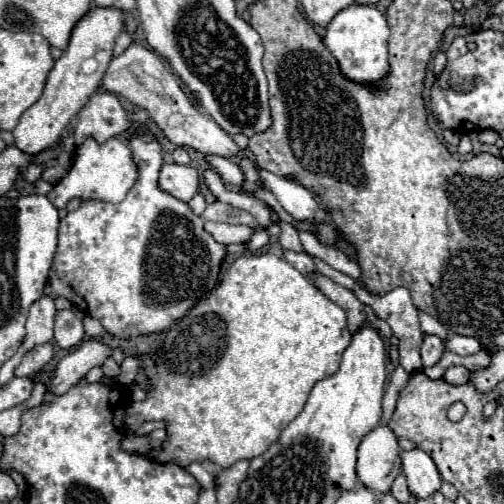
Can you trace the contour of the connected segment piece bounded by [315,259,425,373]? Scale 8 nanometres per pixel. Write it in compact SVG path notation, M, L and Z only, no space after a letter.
M315 259L315 265L317 265L317 271L319 273L323 273L323 275L327 275L329 279L333 279L335 283L339 283L339 285L343 285L343 287L347 287L347 289L351 289L355 295L357 295L357 299L361 301L361 303L365 303L365 305L369 305L383 321L387 321L389 323L389 327L393 329L393 333L395 333L395 337L399 337L399 357L401 357L401 367L407 371L407 373L413 373L413 371L419 371L421 369L421 359L419 359L419 347L421 347L421 343L423 343L423 337L425 337L425 333L421 331L421 327L419 327L419 313L417 313L417 309L413 307L413 303L411 303L411 295L409 295L409 291L407 289L403 289L403 287L397 287L397 289L393 289L393 291L389 291L389 293L385 293L383 297L379 297L379 295L373 295L373 293L369 293L369 291L365 291L355 279L351 279L349 275L345 275L345 273L341 273L341 271L335 271L333 267L329 267L327 263L323 263L321 259Z

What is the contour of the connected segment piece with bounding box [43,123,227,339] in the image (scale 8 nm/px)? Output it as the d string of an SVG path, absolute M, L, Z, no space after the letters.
M143 123L129 131L129 149L137 165L139 177L121 203L107 203L99 199L85 199L75 211L67 213L59 225L59 245L53 257L51 271L45 281L43 295L57 299L65 297L85 315L99 319L113 339L129 339L165 331L195 307L211 289L215 289L227 245L217 243L205 231L205 219L195 215L185 201L159 189L159 171L163 167L163 147L157 137Z

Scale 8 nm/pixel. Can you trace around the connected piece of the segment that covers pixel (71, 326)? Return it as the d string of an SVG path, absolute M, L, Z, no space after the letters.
M59 311L55 317L55 343L59 349L69 351L77 347L85 337L83 321L71 311Z

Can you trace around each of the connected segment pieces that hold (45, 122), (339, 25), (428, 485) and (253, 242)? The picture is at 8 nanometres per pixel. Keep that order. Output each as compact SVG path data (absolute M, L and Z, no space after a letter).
M103 7L91 9L75 25L69 47L55 61L47 77L47 85L41 99L21 115L17 127L13 129L13 137L15 137L13 145L19 151L27 155L37 155L59 141L61 133L77 115L79 107L83 105L83 99L87 99L87 95L91 95L91 91L97 91L97 87L101 85L105 69L111 61L115 37L121 33L121 29L123 29L123 13L115 9L103 9Z
M353 3L331 19L323 41L327 43L329 51L339 61L343 75L347 75L349 79L359 81L359 83L379 85L379 79L383 79L389 71L387 39L389 39L389 27L387 27L385 15L375 5Z
M421 449L401 451L401 461L403 461L403 473L407 477L409 491L413 497L427 499L441 489L443 481L437 471L437 465L425 451Z
M261 229L261 231L257 231L251 239L249 239L249 251L257 251L257 249L261 249L261 247L265 247L269 243L269 231L267 229Z

